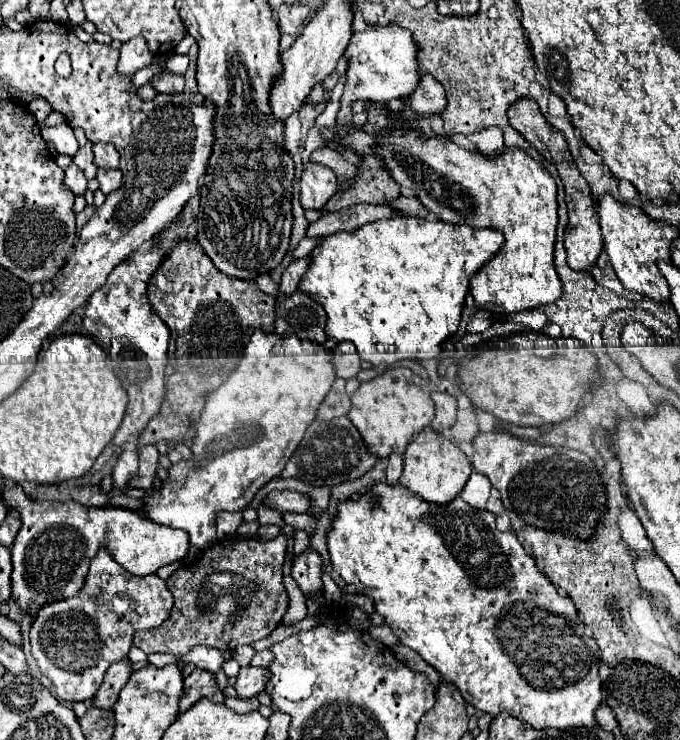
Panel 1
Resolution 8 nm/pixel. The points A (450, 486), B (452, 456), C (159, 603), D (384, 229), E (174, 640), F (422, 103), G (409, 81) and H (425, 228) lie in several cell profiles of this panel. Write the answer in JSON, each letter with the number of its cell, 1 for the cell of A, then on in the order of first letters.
{"A":1,"B":1,"C":2,"D":3,"E":4,"F":5,"G":6,"H":3}

